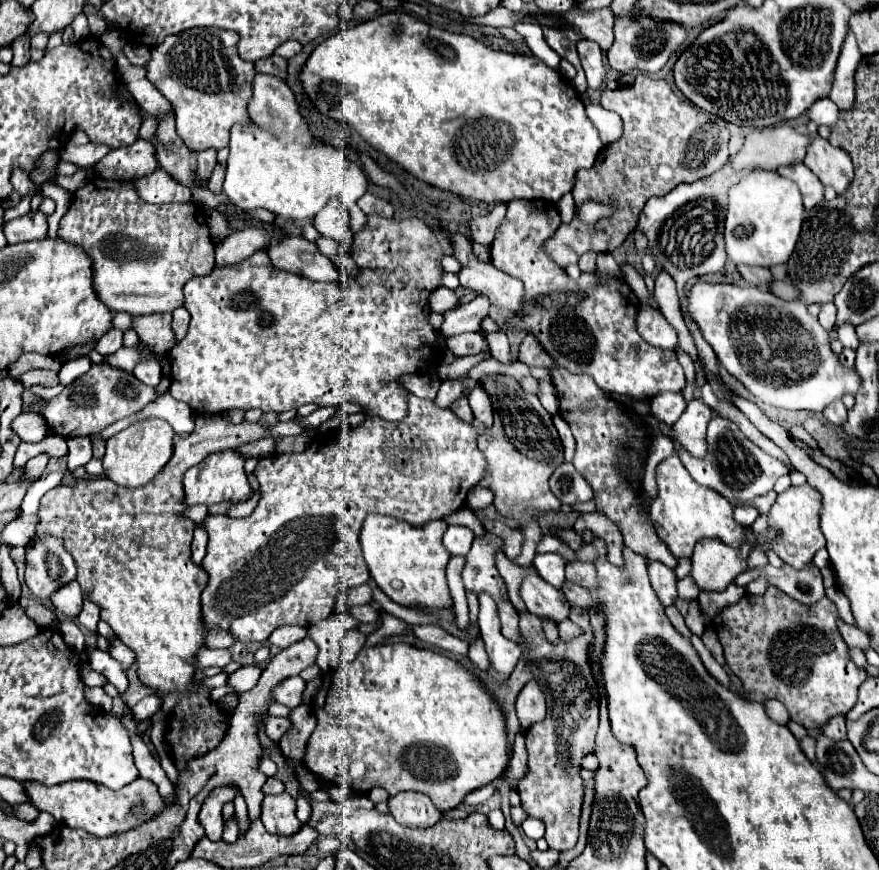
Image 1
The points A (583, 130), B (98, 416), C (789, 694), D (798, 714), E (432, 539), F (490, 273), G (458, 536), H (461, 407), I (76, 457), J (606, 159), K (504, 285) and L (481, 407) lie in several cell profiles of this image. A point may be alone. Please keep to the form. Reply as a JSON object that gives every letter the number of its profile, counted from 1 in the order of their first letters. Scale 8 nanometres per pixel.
{"A":1,"B":2,"C":3,"D":3,"E":4,"F":5,"G":6,"H":7,"I":8,"J":9,"K":5,"L":10}

